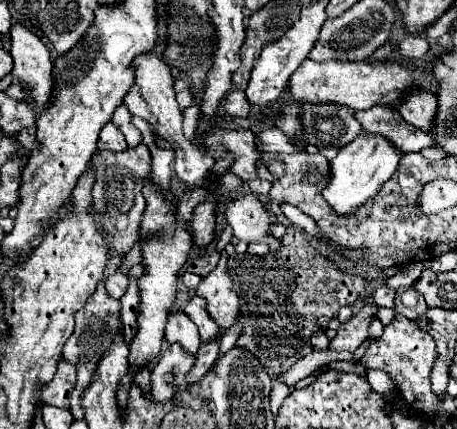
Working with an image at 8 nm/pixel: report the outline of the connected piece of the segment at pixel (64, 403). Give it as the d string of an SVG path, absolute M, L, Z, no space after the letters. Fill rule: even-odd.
M61 359L55 379L47 383L47 387L43 387L43 403L55 405L61 409L69 409L71 391L75 389L75 377L77 377L75 367L71 367L71 363Z

